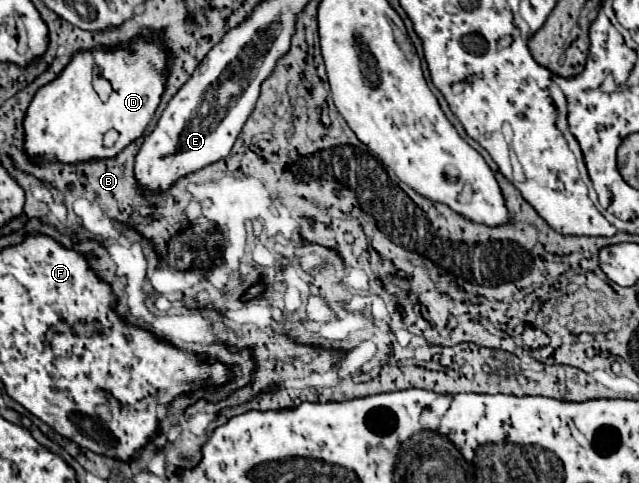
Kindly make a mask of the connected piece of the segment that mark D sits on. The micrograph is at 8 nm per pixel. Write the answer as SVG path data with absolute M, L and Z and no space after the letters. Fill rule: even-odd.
M132 39L128 51L100 49L76 53L62 75L34 95L24 117L24 153L34 165L42 161L74 165L116 157L132 141L142 137L160 103L166 77L164 59L166 55L158 43L144 43L142 39ZM94 67L98 67L100 75L112 85L112 95L106 103L100 101L92 87ZM108 129L120 133L110 149L102 145Z

